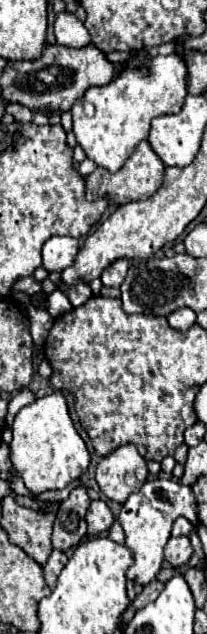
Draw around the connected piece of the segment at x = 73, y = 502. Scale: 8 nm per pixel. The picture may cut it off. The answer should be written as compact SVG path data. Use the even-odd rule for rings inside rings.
M83 485L73 489L71 495L65 501L61 501L57 519L53 523L53 547L55 549L67 553L69 549L77 547L77 543L87 535L87 525L83 521L85 521L89 503L91 499Z

